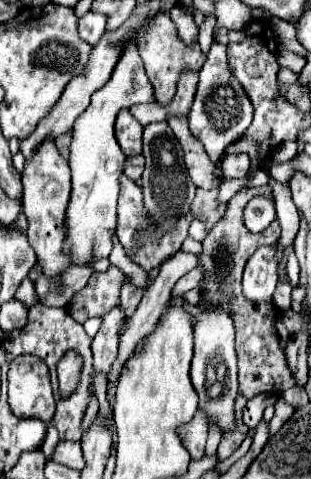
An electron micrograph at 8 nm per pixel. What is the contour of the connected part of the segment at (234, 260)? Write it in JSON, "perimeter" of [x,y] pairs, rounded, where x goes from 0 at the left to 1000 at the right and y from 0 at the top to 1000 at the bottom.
{"perimeter":[[[868,390],[772,395],[740,415],[720,453],[656,495],[650,524],[637,528],[637,557],[656,557],[656,578],[637,595],[650,603],[650,624],[637,628],[630,641],[643,645],[688,641],[701,649],[720,649],[746,662],[759,683],[759,737],[765,737],[765,775],[772,775],[772,812],[759,829],[759,900],[746,900],[740,908],[714,908],[714,921],[701,933],[701,962],[733,958],[797,908],[797,891],[778,879],[778,854],[797,833],[836,820],[907,820],[945,808],[945,791],[932,791],[932,770],[920,766],[920,745],[913,745],[913,724],[932,708],[932,695],[920,691],[920,699],[900,699],[907,678],[894,670],[881,637],[817,633],[778,616],[778,566],[791,545],[830,516],[887,511],[904,489],[900,466],[894,457],[881,457],[875,470],[862,470],[862,478],[836,486],[830,503],[804,503],[804,482],[785,470],[785,432],[804,415],[830,407],[849,407],[868,420],[881,420]]]}

